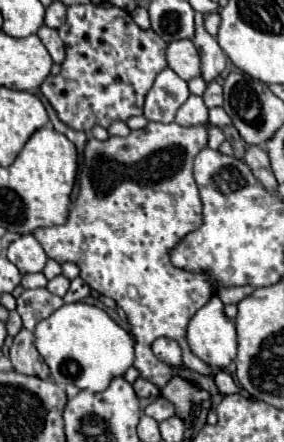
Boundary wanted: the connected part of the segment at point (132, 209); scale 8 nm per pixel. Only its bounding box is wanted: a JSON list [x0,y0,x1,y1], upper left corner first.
[33,122,215,388]

